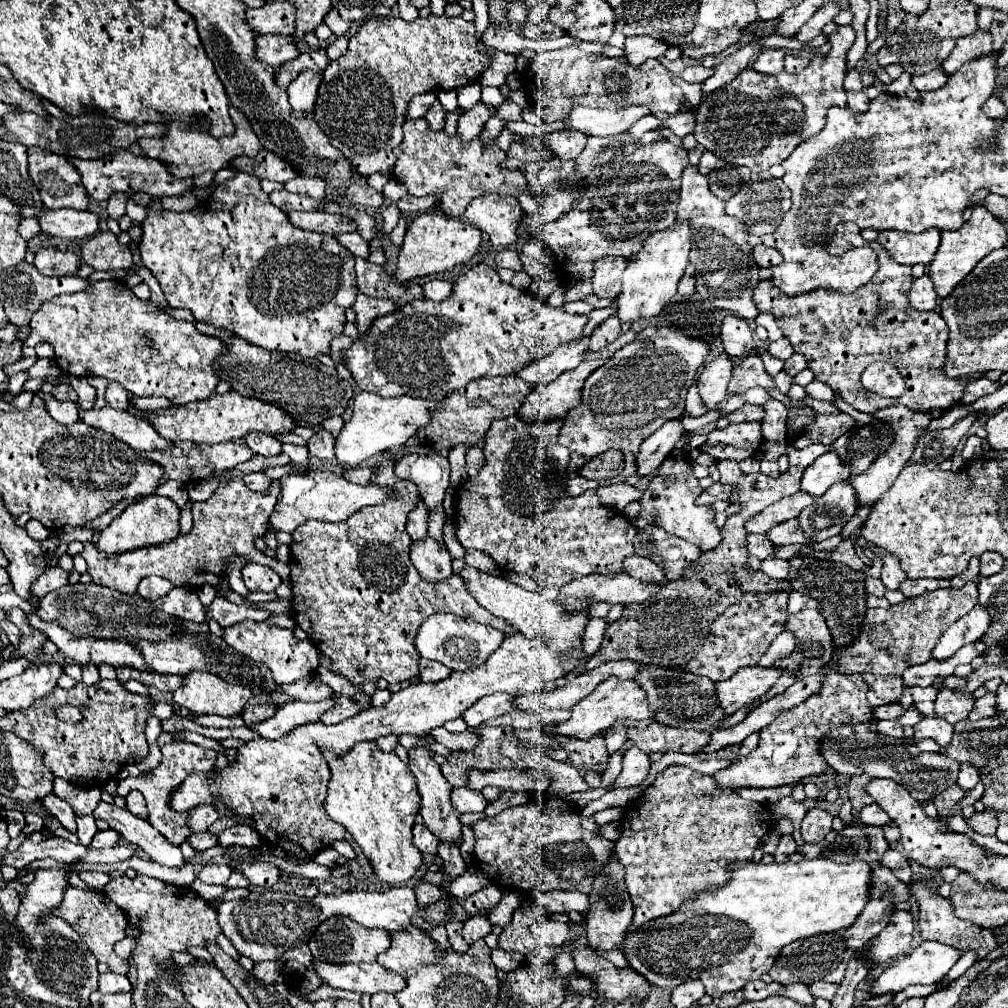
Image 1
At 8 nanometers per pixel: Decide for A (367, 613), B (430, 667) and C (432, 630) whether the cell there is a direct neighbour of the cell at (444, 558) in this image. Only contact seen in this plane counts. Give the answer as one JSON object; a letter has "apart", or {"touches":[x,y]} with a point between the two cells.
{"A":{"touches":[418,571]},"B":"apart","C":"apart"}

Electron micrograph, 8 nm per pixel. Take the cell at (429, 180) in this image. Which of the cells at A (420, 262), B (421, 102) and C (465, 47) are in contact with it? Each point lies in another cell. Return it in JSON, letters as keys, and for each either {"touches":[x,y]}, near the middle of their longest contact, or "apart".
{"A":{"touches":[455,217]},"B":{"touches":[414,118]},"C":{"touches":[398,146]}}

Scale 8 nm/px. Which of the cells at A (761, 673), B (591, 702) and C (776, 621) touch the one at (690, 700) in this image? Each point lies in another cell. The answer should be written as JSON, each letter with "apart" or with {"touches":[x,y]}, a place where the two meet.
{"A":{"touches":[718,701]},"B":{"touches":[646,697]},"C":{"touches":[699,675]}}

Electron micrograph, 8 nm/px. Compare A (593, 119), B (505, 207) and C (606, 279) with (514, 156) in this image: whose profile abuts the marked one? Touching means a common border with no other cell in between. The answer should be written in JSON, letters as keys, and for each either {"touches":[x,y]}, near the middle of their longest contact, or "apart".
{"A":"apart","B":"apart","C":"apart"}

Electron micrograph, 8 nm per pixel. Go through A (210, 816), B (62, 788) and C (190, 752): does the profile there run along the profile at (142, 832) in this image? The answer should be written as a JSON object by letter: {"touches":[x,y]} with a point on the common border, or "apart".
{"A":"apart","B":{"touches":[95,808]},"C":{"touches":[161,834]}}

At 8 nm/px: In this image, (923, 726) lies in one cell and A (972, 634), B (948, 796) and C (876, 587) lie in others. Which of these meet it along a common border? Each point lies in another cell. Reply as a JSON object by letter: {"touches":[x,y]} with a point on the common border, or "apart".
{"A":"apart","B":"apart","C":"apart"}

